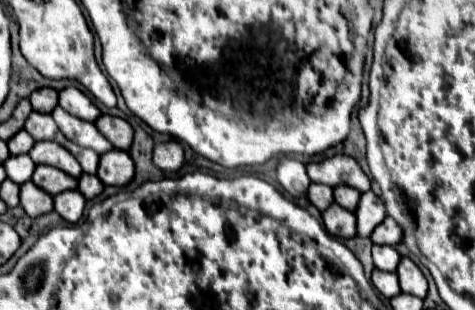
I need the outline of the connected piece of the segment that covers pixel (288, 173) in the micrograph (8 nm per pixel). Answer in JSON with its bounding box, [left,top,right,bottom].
[277,158,311,196]

